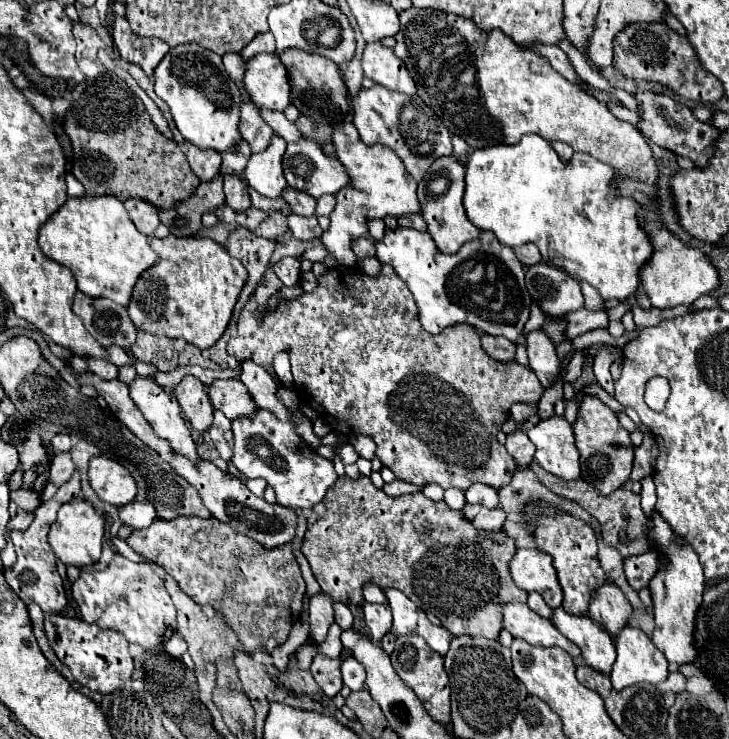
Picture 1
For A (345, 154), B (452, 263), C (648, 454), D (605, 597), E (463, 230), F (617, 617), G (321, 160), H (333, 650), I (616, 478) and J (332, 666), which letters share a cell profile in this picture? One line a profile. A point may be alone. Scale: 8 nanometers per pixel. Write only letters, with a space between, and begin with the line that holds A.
A
B
C
D F
E
G
H
I
J

